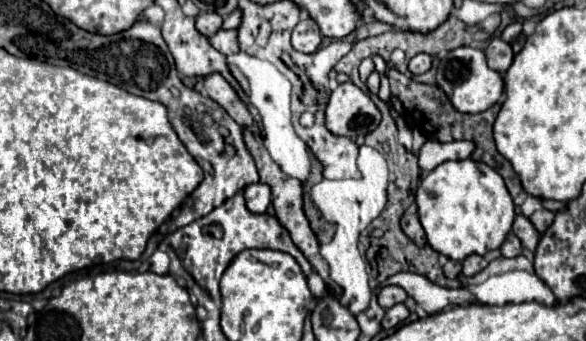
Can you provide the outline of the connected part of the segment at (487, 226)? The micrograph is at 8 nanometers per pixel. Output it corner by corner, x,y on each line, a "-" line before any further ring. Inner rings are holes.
470,158
458,160
458,162
448,160
448,162
442,162
440,166
436,166
432,172
422,174
418,190
416,190
416,202
418,202
418,216
424,226
428,244
438,254
444,254
446,258
456,260
456,262
462,262
470,254
484,256
490,250
498,250
502,246
502,242
506,240
506,236
510,234
514,216
516,216
512,196
508,194
502,176
496,170
492,170
488,164
474,162

